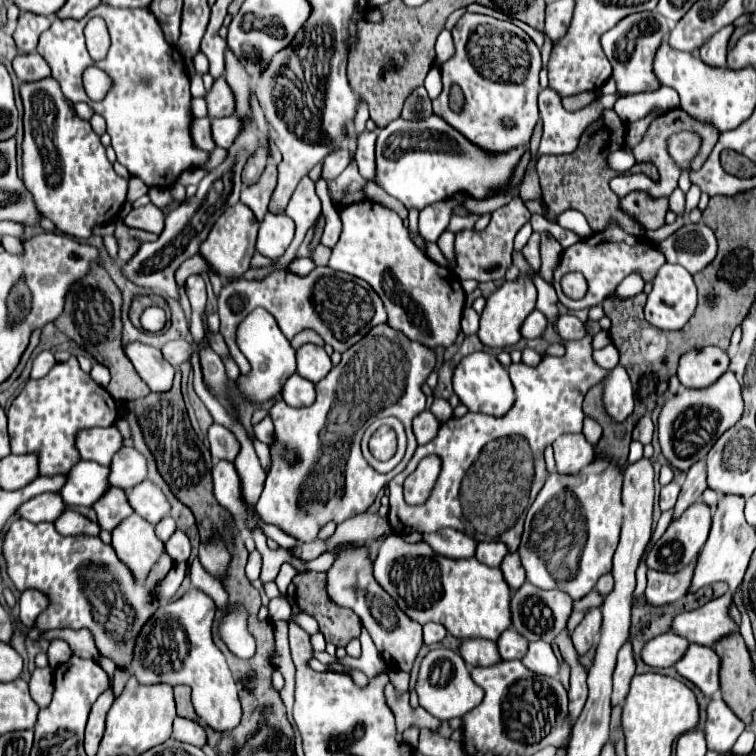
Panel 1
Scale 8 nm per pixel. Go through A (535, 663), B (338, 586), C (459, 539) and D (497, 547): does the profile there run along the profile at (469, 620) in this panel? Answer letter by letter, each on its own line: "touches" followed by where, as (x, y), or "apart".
A: apart
B: touches (392, 596)
C: touches (444, 555)
D: touches (485, 564)

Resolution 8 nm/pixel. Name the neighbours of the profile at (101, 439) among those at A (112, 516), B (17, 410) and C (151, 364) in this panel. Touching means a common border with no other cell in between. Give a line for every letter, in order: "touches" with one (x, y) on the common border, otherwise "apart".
A: apart
B: touches (83, 430)
C: apart

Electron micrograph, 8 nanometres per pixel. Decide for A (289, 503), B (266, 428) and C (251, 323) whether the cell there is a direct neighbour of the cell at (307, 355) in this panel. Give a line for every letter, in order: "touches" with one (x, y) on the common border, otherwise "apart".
A: touches (325, 376)
B: apart
C: touches (296, 361)

